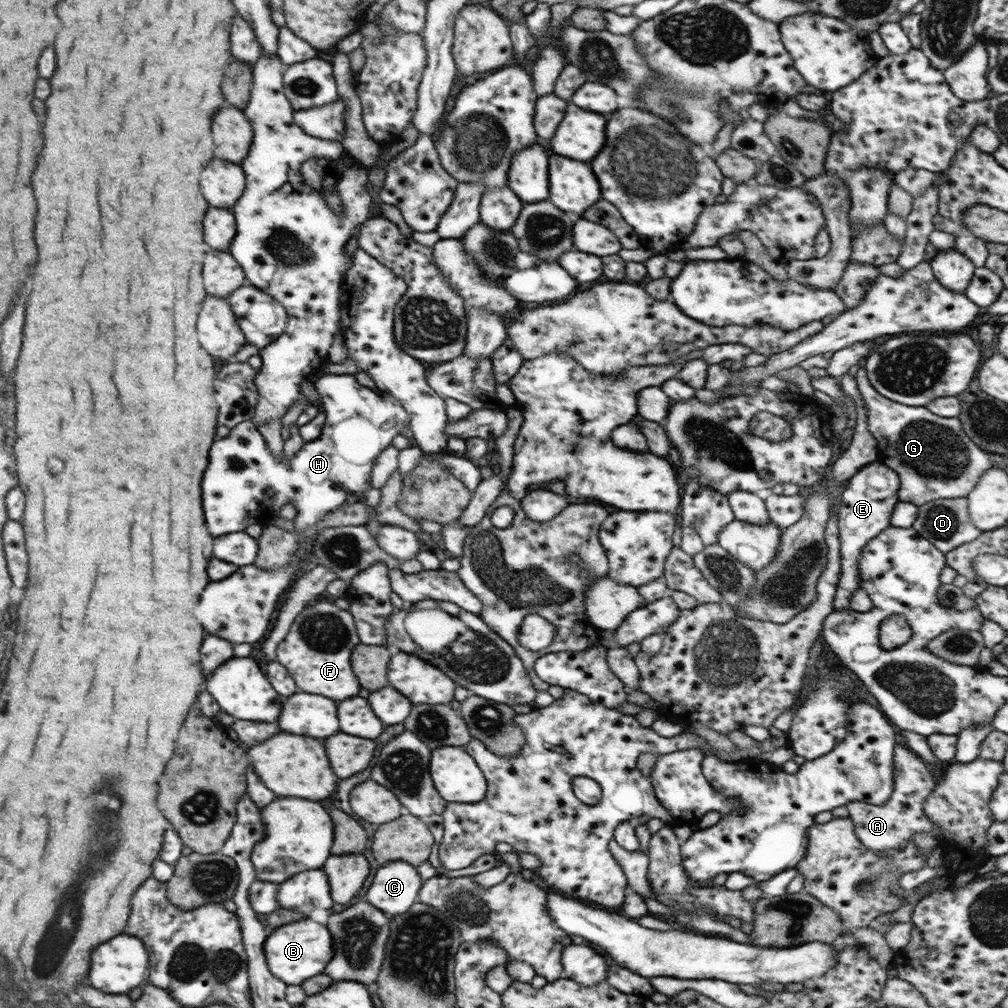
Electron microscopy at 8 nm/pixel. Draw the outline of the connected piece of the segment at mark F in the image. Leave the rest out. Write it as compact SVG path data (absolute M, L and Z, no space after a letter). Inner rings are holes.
M332 598L311 602L296 616L290 632L278 644L278 662L292 674L304 692L314 692L332 700L346 700L360 690L358 678L350 666L350 654L360 643L356 624L349 609L338 608ZM310 650L312 654L306 654Z

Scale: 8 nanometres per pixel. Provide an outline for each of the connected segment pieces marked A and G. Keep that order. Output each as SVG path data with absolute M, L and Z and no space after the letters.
M898 738L893 758L893 791L887 804L874 806L849 802L848 818L853 822L854 833L860 843L872 851L892 851L913 842L916 832L928 832L932 829L932 822L924 812L926 797L934 790L934 775L931 768L912 749L905 746L904 741Z
M865 368L858 370L855 380L862 396L862 403L859 405L859 409L866 412L867 430L877 440L879 450L877 460L899 474L900 489L898 489L897 494L900 502L922 506L932 500L968 497L970 491L974 489L974 485L978 484L980 476L988 468L993 467L993 462L990 462L990 456L984 450L980 450L964 434L958 417L941 418L930 412L926 407L900 404L881 396L872 388Z

